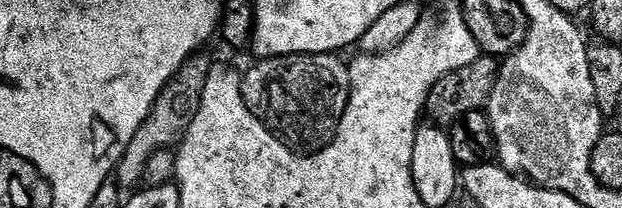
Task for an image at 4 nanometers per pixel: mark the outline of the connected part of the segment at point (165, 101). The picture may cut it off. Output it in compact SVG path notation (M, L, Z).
M196 53L190 55L177 69L177 73L161 89L149 117L137 129L133 141L125 149L125 153L119 159L119 165L115 168L113 175L120 188L135 189L143 183L143 174L145 165L149 163L149 157L157 151L178 148L182 143L185 133L189 133L189 125L193 125L193 117L197 117L197 109L201 109L201 93L205 93L205 81L209 77L213 66L213 60L207 56L207 53Z

